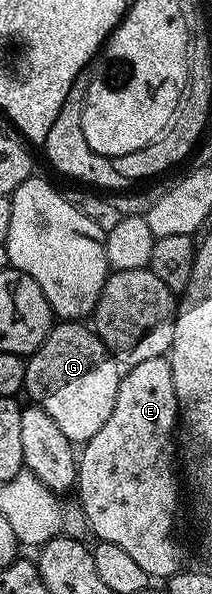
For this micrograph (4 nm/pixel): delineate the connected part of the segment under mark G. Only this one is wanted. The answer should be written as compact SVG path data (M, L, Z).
M59 321L27 359L23 391L34 406L45 409L45 413L53 417L71 443L82 445L109 421L109 413L113 413L117 401L120 378L120 364L86 322Z

